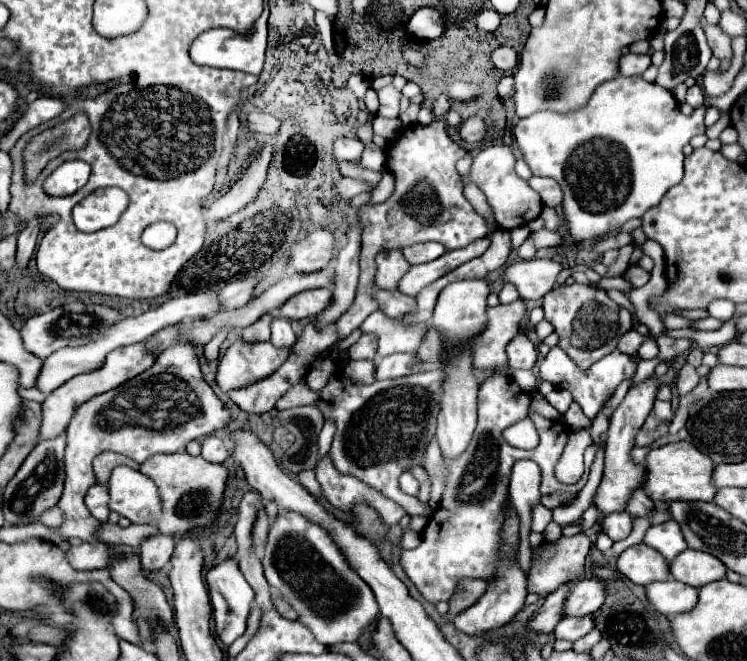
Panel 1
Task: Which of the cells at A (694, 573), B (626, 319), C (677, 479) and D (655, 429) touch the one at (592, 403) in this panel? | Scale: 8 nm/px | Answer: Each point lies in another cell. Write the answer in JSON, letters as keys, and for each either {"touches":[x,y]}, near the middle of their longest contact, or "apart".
{"A":"apart","B":{"touches":[577,363]},"C":"apart","D":"apart"}

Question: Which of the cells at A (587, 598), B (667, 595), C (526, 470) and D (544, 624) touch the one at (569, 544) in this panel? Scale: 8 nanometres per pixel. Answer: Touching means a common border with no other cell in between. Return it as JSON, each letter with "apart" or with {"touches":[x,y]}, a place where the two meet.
{"A":{"touches":[579,579]},"B":"apart","C":{"touches":[531,567]},"D":{"touches":[558,588]}}

